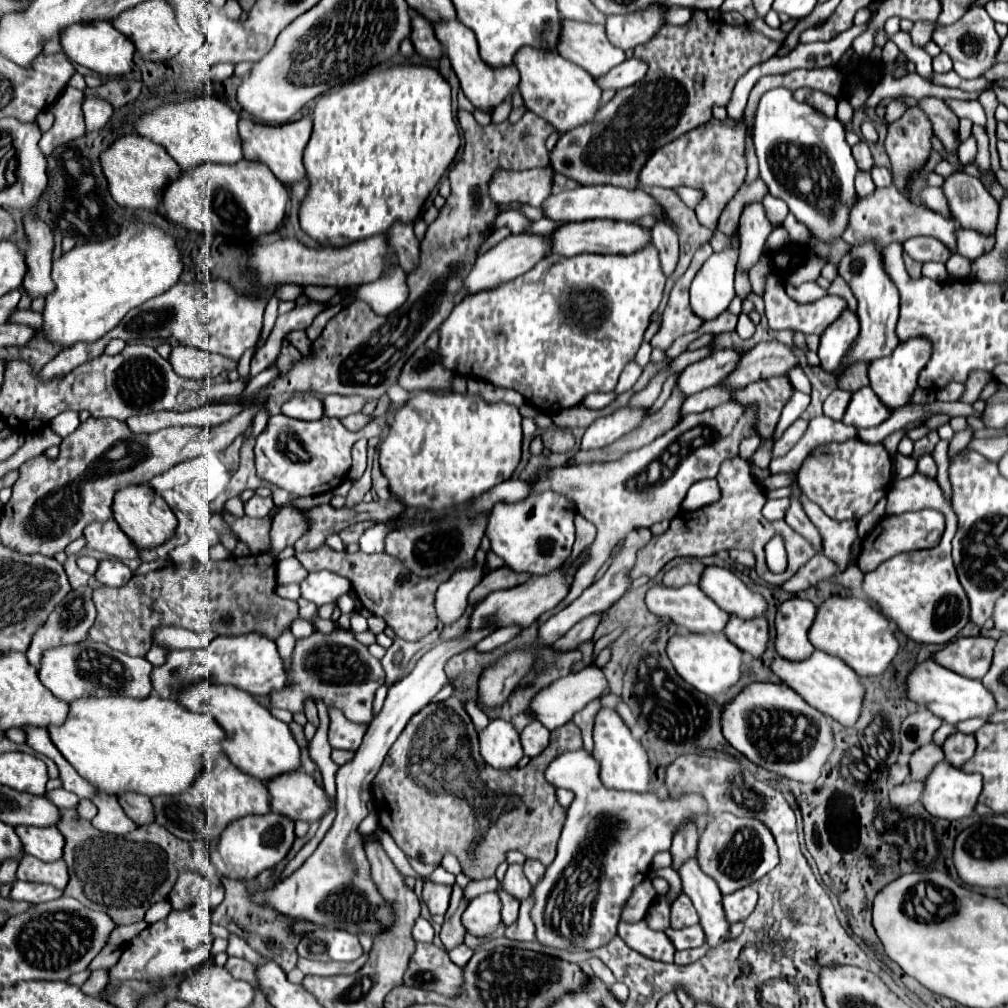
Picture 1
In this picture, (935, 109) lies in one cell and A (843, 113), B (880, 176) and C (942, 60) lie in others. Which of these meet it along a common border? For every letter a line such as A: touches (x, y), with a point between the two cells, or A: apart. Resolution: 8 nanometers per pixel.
A: apart
B: apart
C: apart

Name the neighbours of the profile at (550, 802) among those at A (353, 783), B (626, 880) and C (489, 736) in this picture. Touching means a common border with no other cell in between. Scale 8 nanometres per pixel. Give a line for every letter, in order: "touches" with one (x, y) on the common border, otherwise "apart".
A: touches (392, 745)
B: touches (552, 760)
C: touches (486, 761)

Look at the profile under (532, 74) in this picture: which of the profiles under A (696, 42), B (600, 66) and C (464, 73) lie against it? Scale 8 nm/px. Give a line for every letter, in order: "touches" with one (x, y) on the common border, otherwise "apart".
A: touches (587, 122)
B: touches (578, 65)
C: touches (519, 75)

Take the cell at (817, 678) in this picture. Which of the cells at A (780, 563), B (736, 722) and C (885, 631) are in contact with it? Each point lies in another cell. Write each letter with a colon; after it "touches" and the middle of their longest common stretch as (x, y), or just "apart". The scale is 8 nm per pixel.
A: apart
B: touches (804, 699)
C: touches (842, 660)

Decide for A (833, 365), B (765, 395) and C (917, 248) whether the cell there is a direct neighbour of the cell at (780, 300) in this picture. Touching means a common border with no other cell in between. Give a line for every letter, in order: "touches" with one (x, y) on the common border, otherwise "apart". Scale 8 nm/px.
A: touches (833, 322)
B: apart
C: apart

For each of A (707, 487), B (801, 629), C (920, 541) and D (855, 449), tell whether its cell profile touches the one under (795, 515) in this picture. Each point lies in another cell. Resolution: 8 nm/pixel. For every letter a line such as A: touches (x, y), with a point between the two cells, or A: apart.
A: apart
B: apart
C: apart
D: touches (798, 487)

